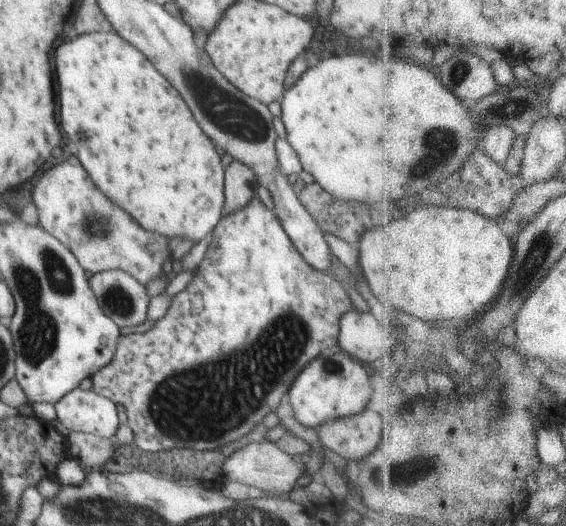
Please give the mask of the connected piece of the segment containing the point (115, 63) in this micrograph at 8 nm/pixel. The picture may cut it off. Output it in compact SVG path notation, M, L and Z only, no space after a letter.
M114 30L110 32L96 32L78 36L70 42L64 42L56 48L54 54L54 64L56 64L56 74L58 74L58 84L60 84L60 126L64 130L66 136L70 136L72 142L76 142L78 148L78 160L84 166L84 170L88 170L88 176L96 182L96 186L114 202L118 204L122 210L126 210L142 228L153 232L162 234L162 236L171 239L172 237L190 238L194 243L206 237L213 228L218 224L222 217L222 210L224 208L224 182L225 169L222 166L222 157L216 150L216 145L208 138L198 122L194 120L190 108L186 106L186 102L180 98L180 94L172 88L167 78L160 74L159 70L145 54L142 54L138 48L126 42L124 38Z

